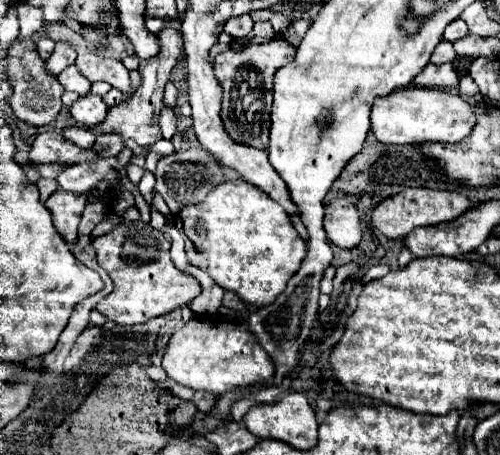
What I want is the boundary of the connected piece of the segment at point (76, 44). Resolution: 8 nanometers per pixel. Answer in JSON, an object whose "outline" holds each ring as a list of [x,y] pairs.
{"outline":[[[65,23],[49,25],[43,31],[54,42],[64,41],[76,50],[77,69],[81,71],[81,75],[85,75],[89,81],[110,83],[112,87],[119,89],[123,93],[125,101],[131,99],[133,87],[131,87],[129,71],[123,67],[123,63],[120,60],[103,57],[103,55],[95,55],[91,51],[91,47],[87,45],[87,41],[79,33],[71,31]]]}

